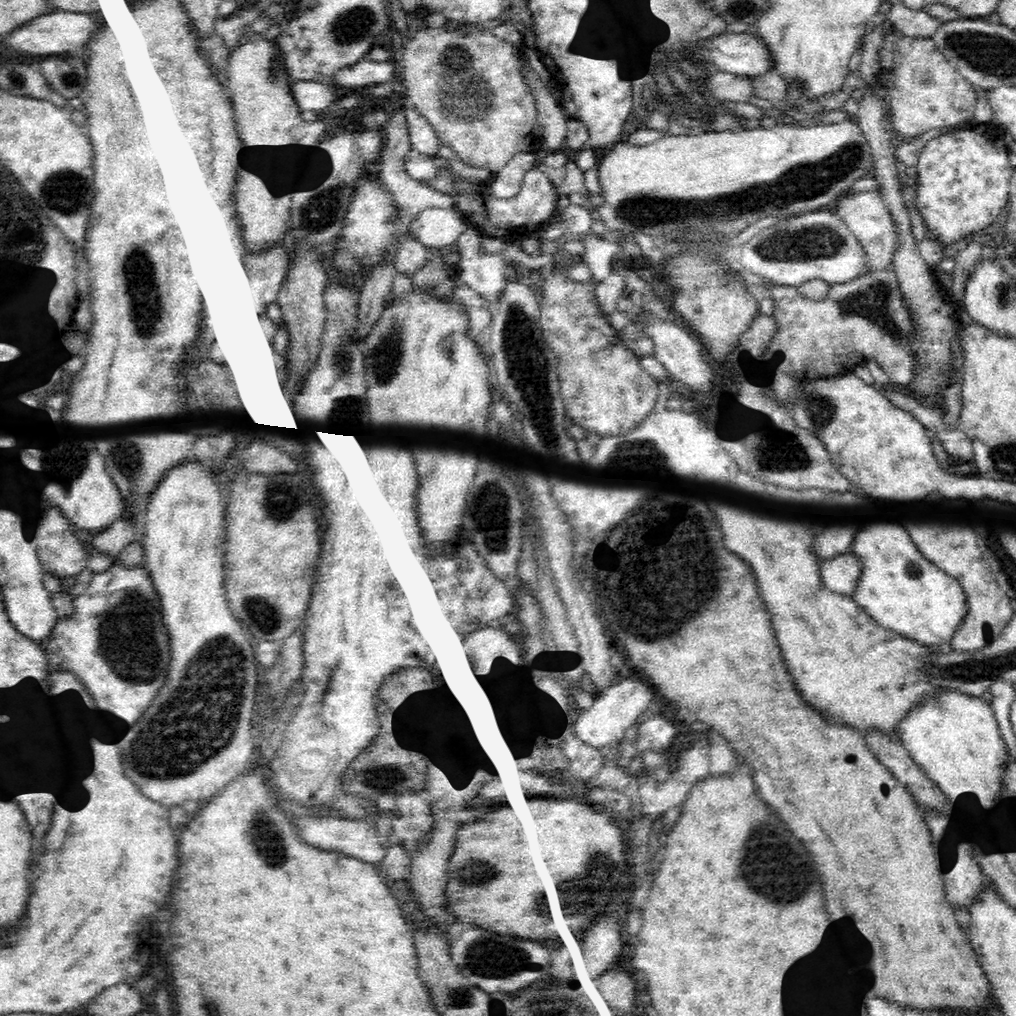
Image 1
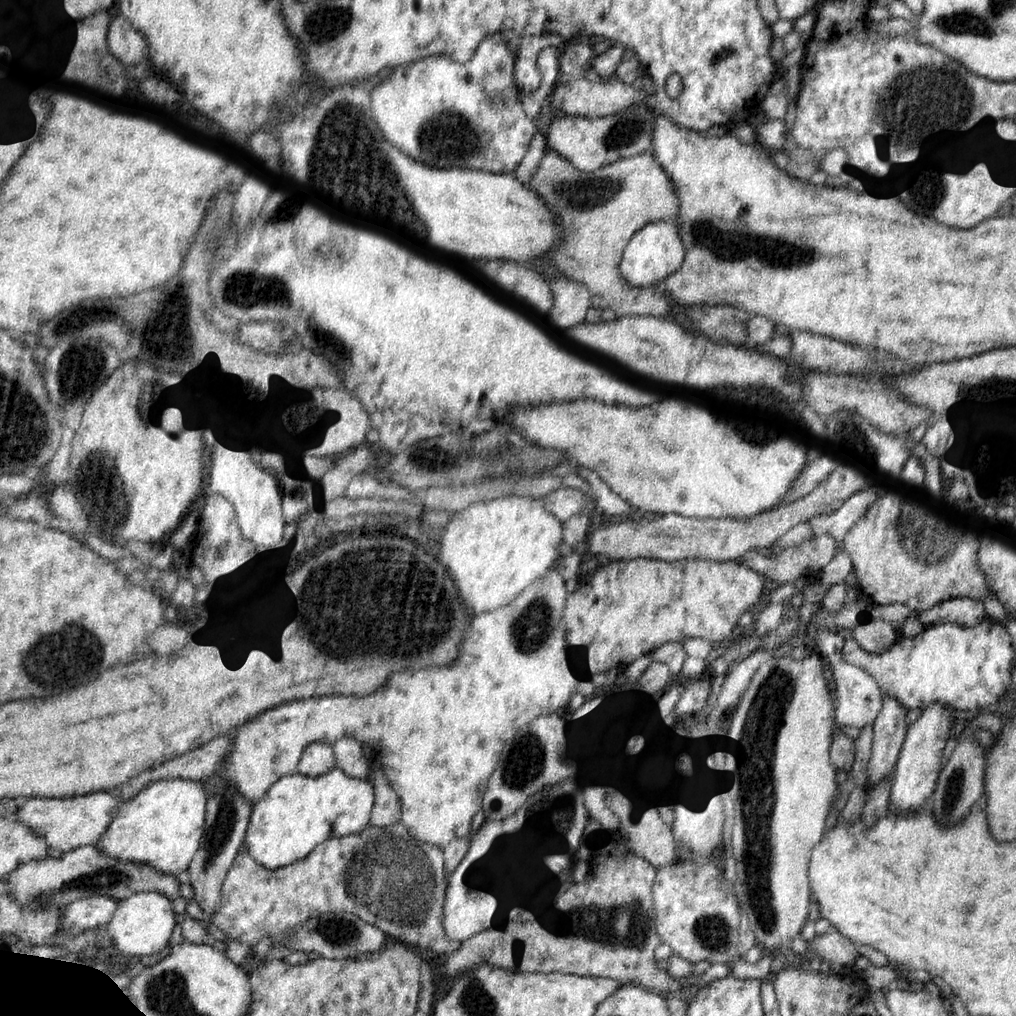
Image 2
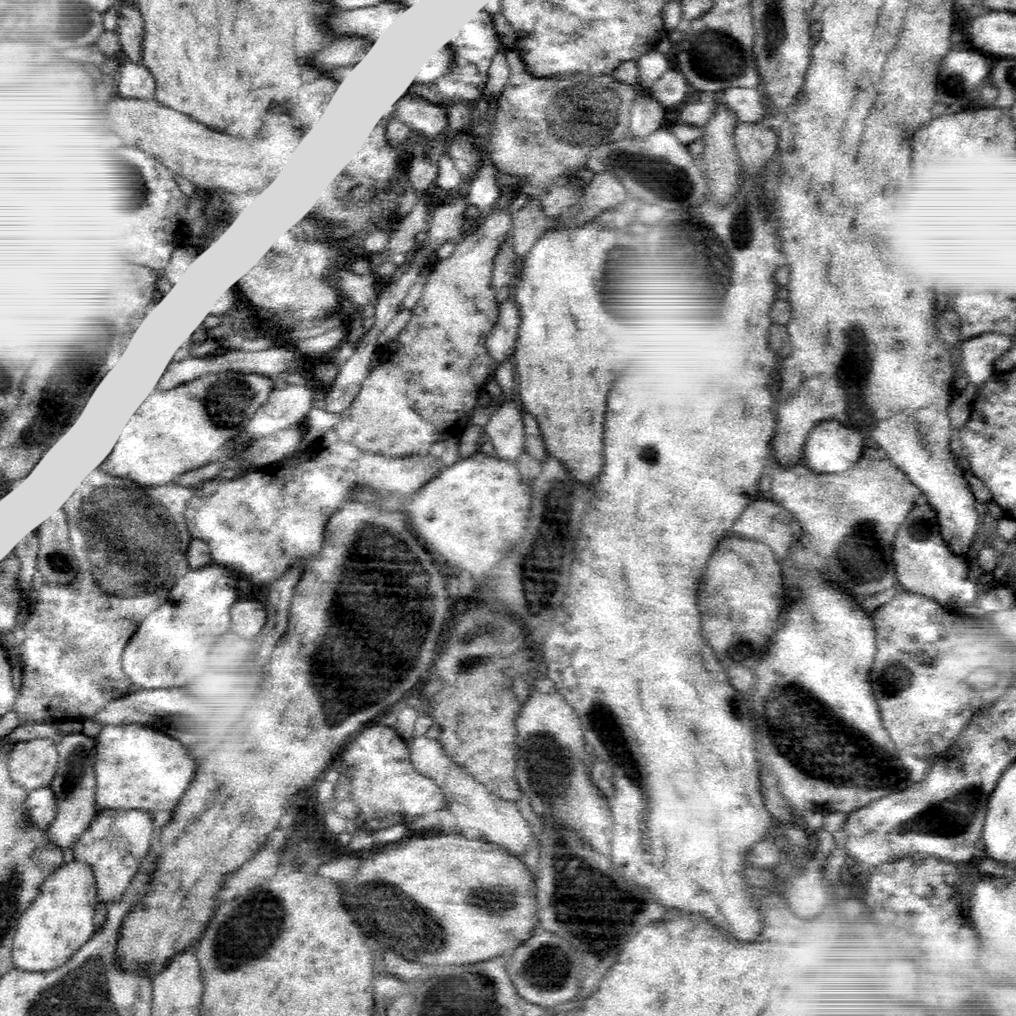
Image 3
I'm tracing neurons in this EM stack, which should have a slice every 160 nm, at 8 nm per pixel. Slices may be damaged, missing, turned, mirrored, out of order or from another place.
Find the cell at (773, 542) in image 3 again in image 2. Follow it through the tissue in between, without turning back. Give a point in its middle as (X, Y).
(571, 305)

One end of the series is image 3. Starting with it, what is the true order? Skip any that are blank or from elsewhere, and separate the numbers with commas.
3, 2, 1

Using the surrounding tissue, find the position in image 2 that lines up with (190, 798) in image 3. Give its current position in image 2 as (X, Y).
(158, 754)

